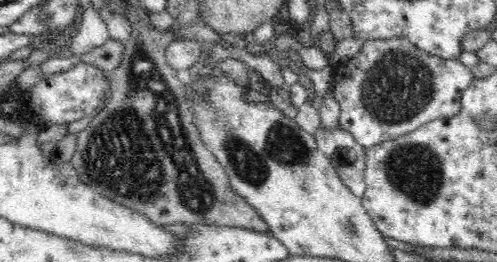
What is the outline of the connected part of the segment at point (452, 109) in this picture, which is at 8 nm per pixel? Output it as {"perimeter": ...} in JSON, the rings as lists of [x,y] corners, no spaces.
{"perimeter":[[[404,37],[364,40],[362,50],[346,64],[333,66],[332,94],[339,102],[340,127],[349,133],[366,150],[384,141],[415,131],[434,119],[457,115],[462,108],[462,93],[476,77],[458,59],[443,59],[431,55]]]}

